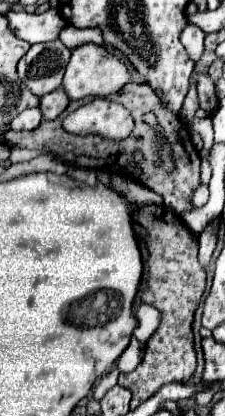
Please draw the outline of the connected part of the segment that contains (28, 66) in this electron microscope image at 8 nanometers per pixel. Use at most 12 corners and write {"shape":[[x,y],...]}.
{"shape":[[32,44],[18,76],[34,96],[60,88],[70,50]]}

